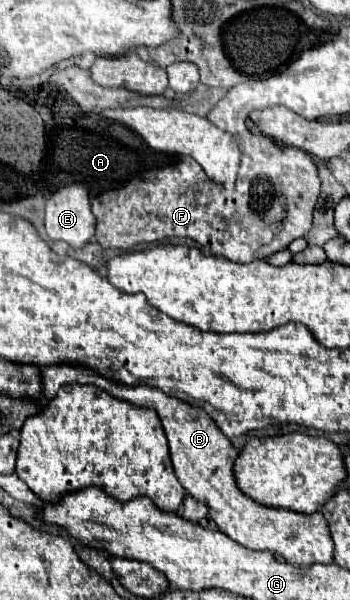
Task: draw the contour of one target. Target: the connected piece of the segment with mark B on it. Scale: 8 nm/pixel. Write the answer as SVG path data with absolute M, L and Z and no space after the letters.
M51 365L51 367L39 367L43 373L43 395L47 399L53 399L57 389L65 383L93 383L107 393L115 395L117 399L125 399L133 405L151 407L161 417L169 449L171 449L171 461L175 467L175 475L181 481L181 485L187 489L189 495L193 495L197 501L207 503L209 517L217 523L217 527L227 533L237 543L249 547L249 549L271 549L275 555L283 555L287 563L305 567L309 563L333 563L333 539L329 533L329 527L325 523L325 517L317 511L311 515L305 513L293 513L283 509L265 507L249 497L243 495L237 487L237 479L233 473L233 463L237 459L237 451L231 445L231 441L221 435L221 429L201 411L199 407L193 407L189 403L177 401L153 387L125 387L117 385L113 381L103 379L101 375L87 371L87 367L73 367L73 365Z

